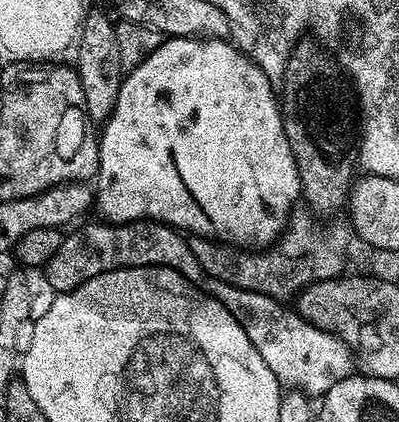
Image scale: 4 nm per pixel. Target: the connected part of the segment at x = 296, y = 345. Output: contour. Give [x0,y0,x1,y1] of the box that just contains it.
[45,221,357,397]

